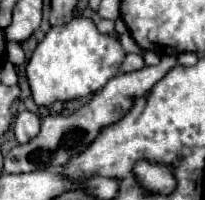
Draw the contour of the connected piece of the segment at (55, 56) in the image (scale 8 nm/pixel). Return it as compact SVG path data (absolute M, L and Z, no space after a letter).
M74 18L68 24L52 26L42 42L36 46L32 58L26 64L26 76L36 106L50 108L54 100L74 100L98 92L112 76L116 76L122 64L124 50L118 38L100 34L92 20Z

